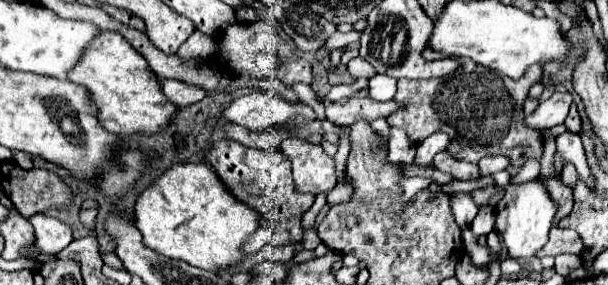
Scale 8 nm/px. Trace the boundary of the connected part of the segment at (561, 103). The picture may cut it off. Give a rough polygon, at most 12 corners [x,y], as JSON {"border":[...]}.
{"border":[[556,93],[524,117],[524,125],[542,131],[564,123],[572,97]]}

